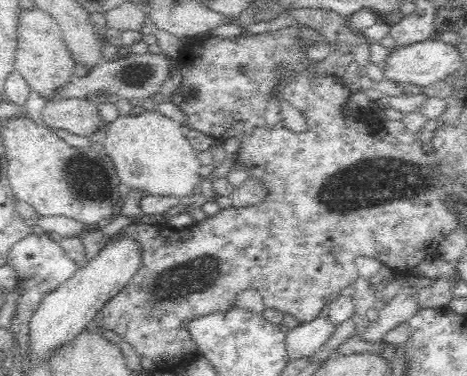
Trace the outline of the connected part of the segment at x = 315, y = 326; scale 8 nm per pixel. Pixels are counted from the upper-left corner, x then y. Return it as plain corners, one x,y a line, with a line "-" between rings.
317,317
313,321
299,325
286,334
289,360
313,356
323,347
335,331
335,325
327,317

